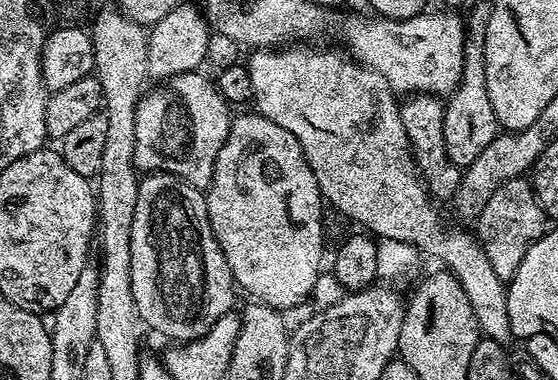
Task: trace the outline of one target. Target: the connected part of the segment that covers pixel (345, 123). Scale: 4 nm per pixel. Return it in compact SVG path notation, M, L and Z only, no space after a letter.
M269 48L249 53L246 69L250 76L255 109L298 140L317 178L317 184L320 185L323 201L331 209L340 210L357 227L371 232L377 239L389 238L405 242L419 253L421 250L422 253L437 258L440 261L437 263L449 270L458 284L462 284L462 292L466 292L470 299L470 308L474 308L481 335L492 338L495 342L507 343L512 338L512 329L505 279L500 278L494 268L490 268L490 260L486 260L486 252L477 242L475 233L455 230L436 211L437 203L420 180L420 172L412 158L412 146L408 143L406 128L402 124L400 102L388 87L388 81L378 76L378 72L361 66L347 53L296 49L300 48Z

